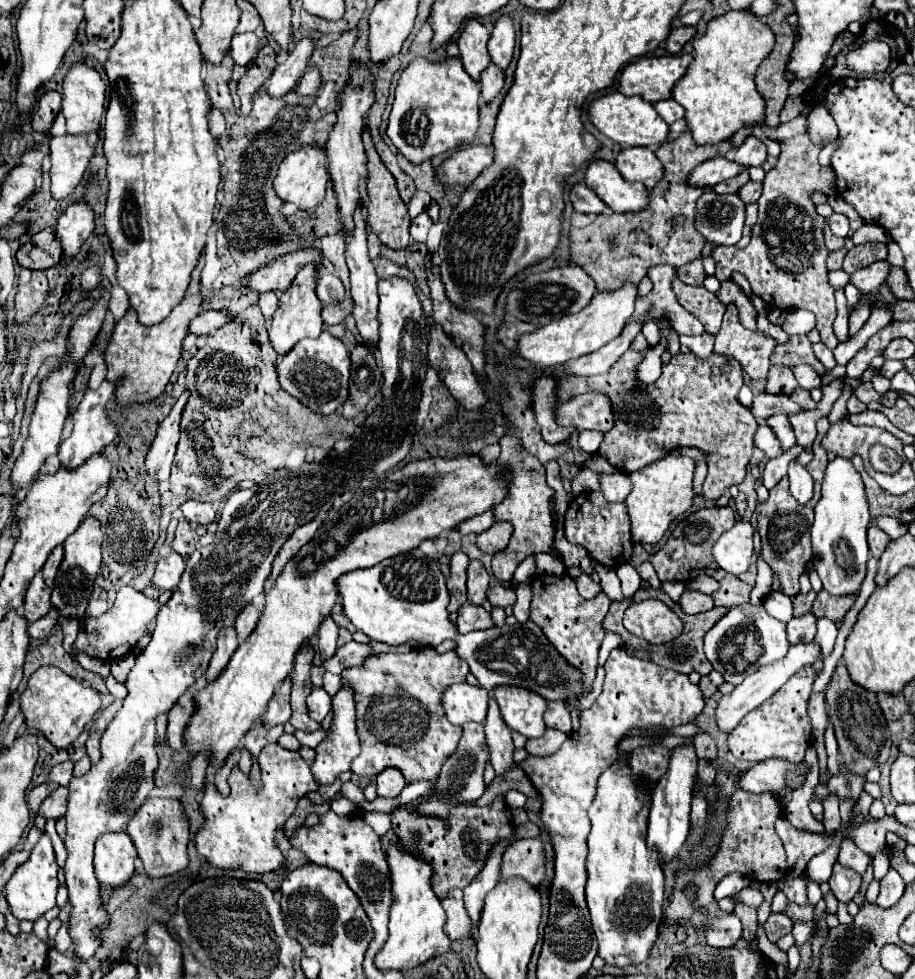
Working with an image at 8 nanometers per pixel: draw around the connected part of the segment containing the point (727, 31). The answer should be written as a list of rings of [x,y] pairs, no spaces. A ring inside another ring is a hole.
[[[730,9],[708,21],[706,33],[694,41],[694,63],[688,75],[672,91],[672,99],[686,109],[686,121],[698,145],[726,141],[742,127],[766,121],[766,99],[758,93],[754,77],[772,47],[774,35],[770,27],[748,9]]]

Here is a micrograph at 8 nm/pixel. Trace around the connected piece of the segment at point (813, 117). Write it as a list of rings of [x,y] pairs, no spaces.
[[[816,105],[812,111],[810,111],[810,115],[808,115],[808,135],[818,143],[820,139],[822,141],[832,141],[832,139],[836,139],[838,137],[838,125],[836,125],[836,121],[832,119],[832,115],[828,113],[828,109],[824,107],[824,105]]]

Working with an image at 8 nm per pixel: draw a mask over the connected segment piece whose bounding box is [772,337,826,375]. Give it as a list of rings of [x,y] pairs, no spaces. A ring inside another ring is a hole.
[[[788,337],[788,341],[782,346],[777,346],[772,355],[772,363],[776,365],[800,365],[806,363],[810,367],[814,367],[820,375],[826,371],[824,365],[816,359],[812,345],[808,341],[808,337]]]

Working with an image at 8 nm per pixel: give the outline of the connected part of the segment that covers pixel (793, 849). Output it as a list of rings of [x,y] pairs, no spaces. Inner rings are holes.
[[[780,819],[780,823],[776,823],[776,831],[780,839],[784,841],[792,875],[802,875],[810,857],[826,851],[834,843],[834,835],[836,835],[836,831],[830,833],[828,837],[822,837],[810,831],[802,831],[802,829],[792,827],[788,819]]]

